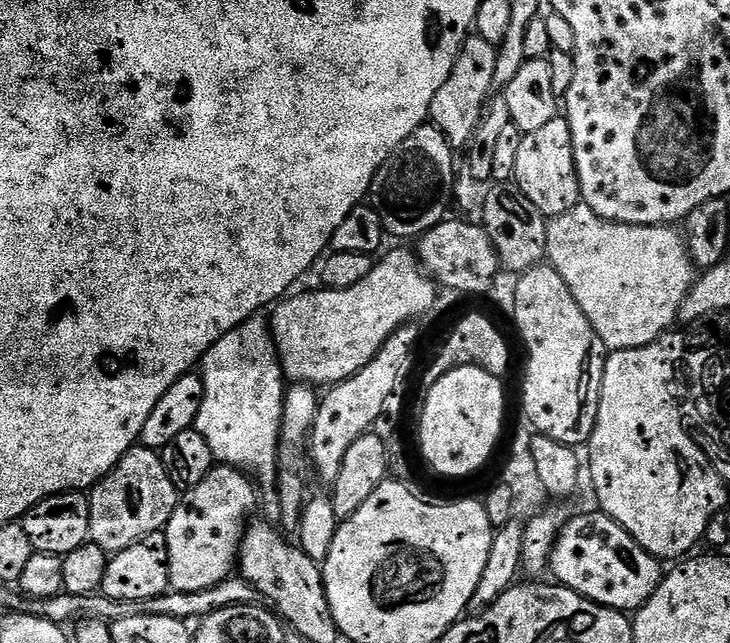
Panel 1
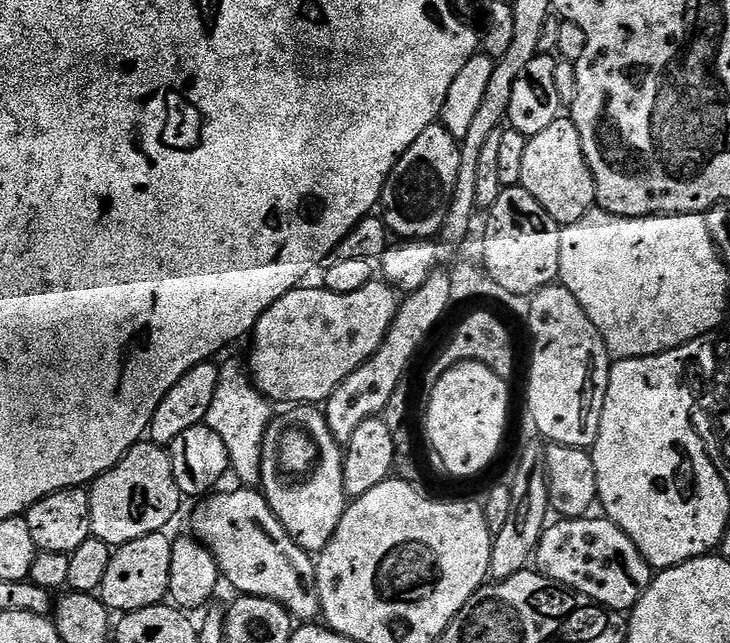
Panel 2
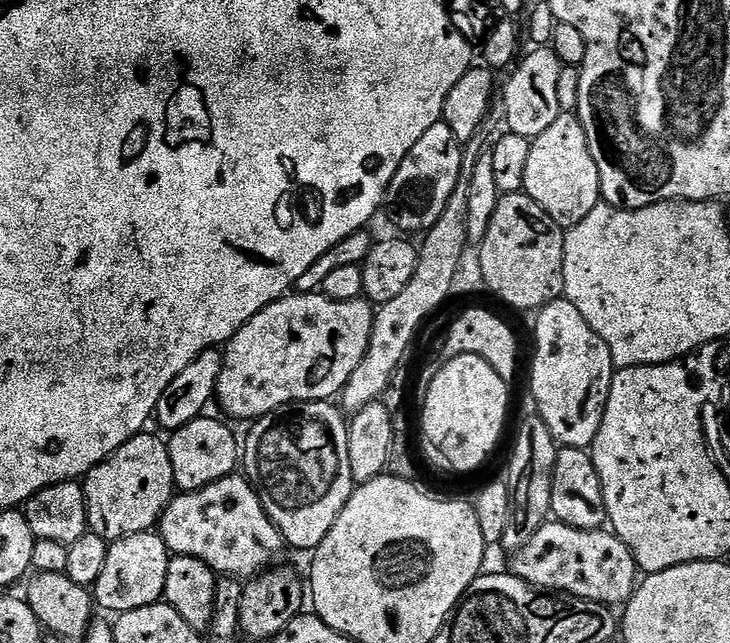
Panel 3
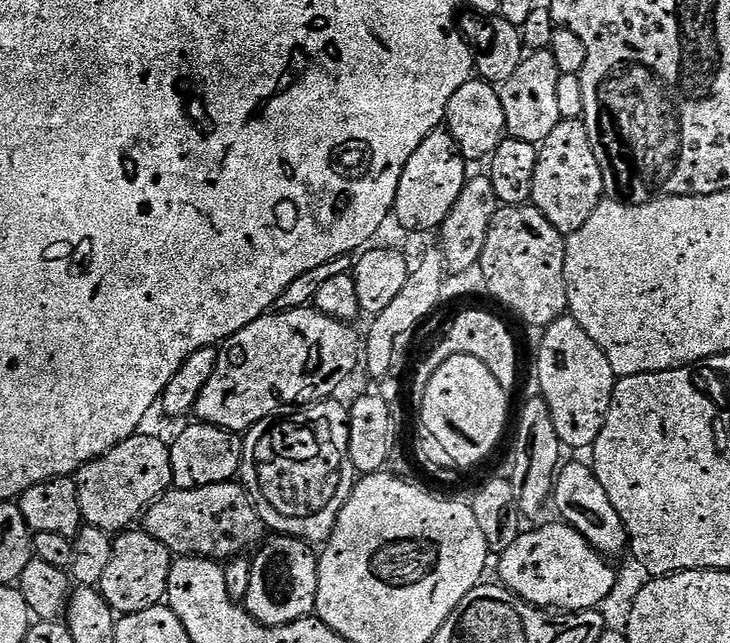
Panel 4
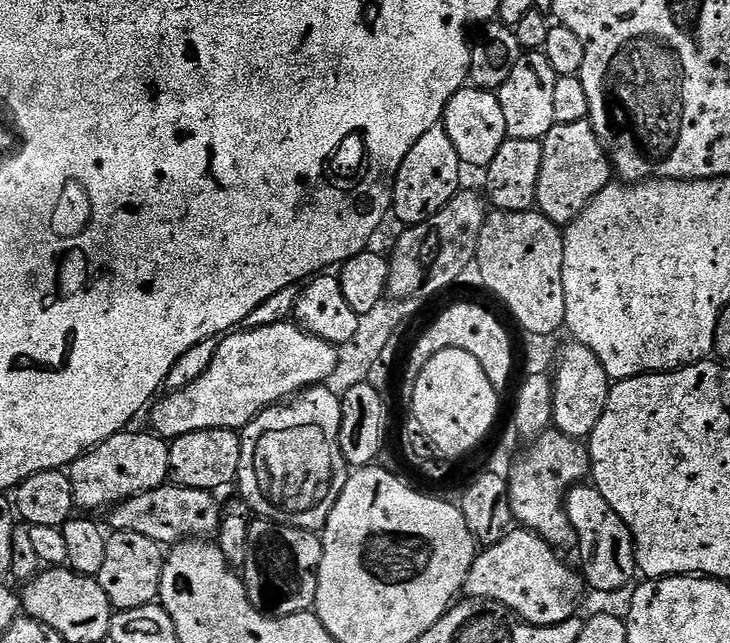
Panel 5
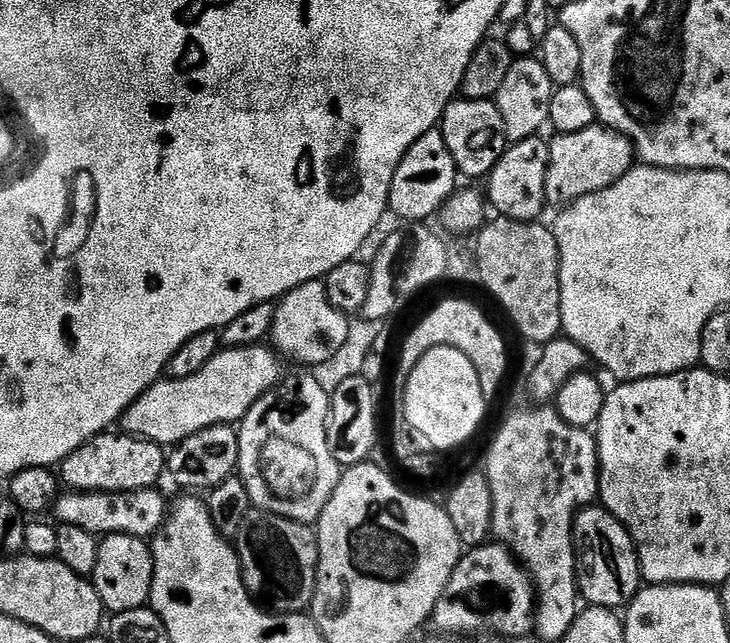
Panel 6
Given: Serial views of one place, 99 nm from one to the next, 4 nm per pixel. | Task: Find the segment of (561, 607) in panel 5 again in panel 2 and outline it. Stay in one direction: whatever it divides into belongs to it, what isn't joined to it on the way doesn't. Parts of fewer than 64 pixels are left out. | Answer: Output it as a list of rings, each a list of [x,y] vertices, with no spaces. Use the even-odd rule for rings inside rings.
[[[560,518],[555,521],[557,524],[549,523],[544,531],[541,532],[540,541],[534,553],[535,571],[539,572],[541,576],[545,576],[547,580],[551,580],[553,584],[565,590],[571,590],[573,593],[583,596],[586,600],[593,600],[596,604],[600,604],[603,608],[609,609],[613,613],[627,613],[637,602],[639,602],[644,591],[646,591],[649,584],[652,583],[654,569],[644,561],[642,554],[634,546],[634,542],[630,542],[628,535],[626,535],[618,525],[613,524],[612,521],[607,518],[599,518],[600,520],[592,519],[593,518]]]

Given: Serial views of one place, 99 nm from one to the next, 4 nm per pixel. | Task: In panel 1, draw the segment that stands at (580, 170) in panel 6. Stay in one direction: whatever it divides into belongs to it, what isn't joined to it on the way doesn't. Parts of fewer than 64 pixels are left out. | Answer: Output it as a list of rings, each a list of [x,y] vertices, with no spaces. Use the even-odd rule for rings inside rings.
[[[557,118],[546,122],[546,126],[541,126],[539,130],[524,133],[522,146],[518,149],[518,166],[516,167],[514,184],[522,194],[526,194],[526,198],[530,198],[530,202],[534,202],[536,209],[545,218],[566,214],[581,203],[580,179],[576,173],[576,159],[574,158],[572,135],[567,119]]]

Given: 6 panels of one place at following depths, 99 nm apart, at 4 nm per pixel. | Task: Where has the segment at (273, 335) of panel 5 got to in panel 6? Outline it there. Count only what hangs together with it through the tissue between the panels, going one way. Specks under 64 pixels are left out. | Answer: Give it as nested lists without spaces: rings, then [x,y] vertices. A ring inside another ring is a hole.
[[[257,346],[255,348],[224,348],[217,352],[210,362],[198,374],[190,374],[190,378],[161,378],[155,384],[151,384],[144,393],[130,405],[118,424],[127,435],[137,436],[140,440],[149,440],[161,446],[175,446],[186,438],[198,434],[207,428],[213,428],[219,424],[235,425],[243,420],[244,415],[263,398],[266,392],[271,392],[281,383],[280,364],[282,360],[271,347]]]

